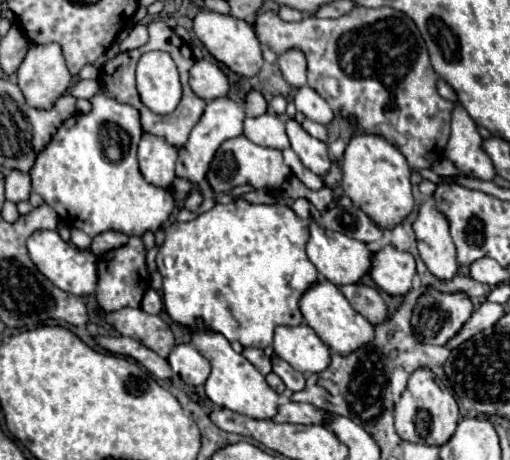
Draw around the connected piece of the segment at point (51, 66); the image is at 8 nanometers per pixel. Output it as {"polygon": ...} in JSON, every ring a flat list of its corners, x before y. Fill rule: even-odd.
{"polygon":[[32,44,22,60,16,82,30,106,46,110,60,98,70,82,72,74,66,68,62,48,58,44]]}

